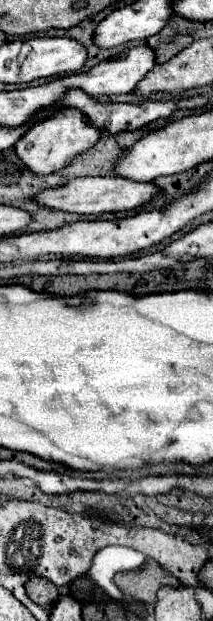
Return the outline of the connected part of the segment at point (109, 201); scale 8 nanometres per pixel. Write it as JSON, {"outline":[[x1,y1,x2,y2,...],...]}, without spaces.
{"outline":[[76,177,74,181,68,181,62,187,44,189,34,197,36,203,56,209,56,211,70,211,70,213,82,213,82,215,100,215,100,213,116,213,116,211,130,211,138,205,154,199,158,195,158,189,154,183,138,183,128,181,120,177]]}

